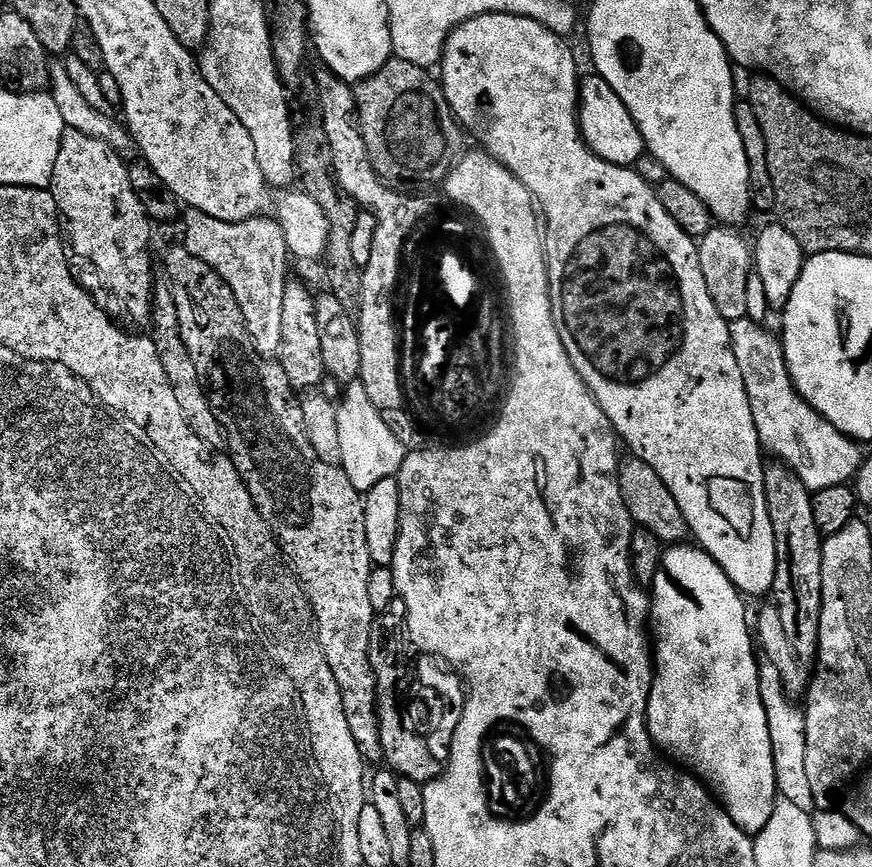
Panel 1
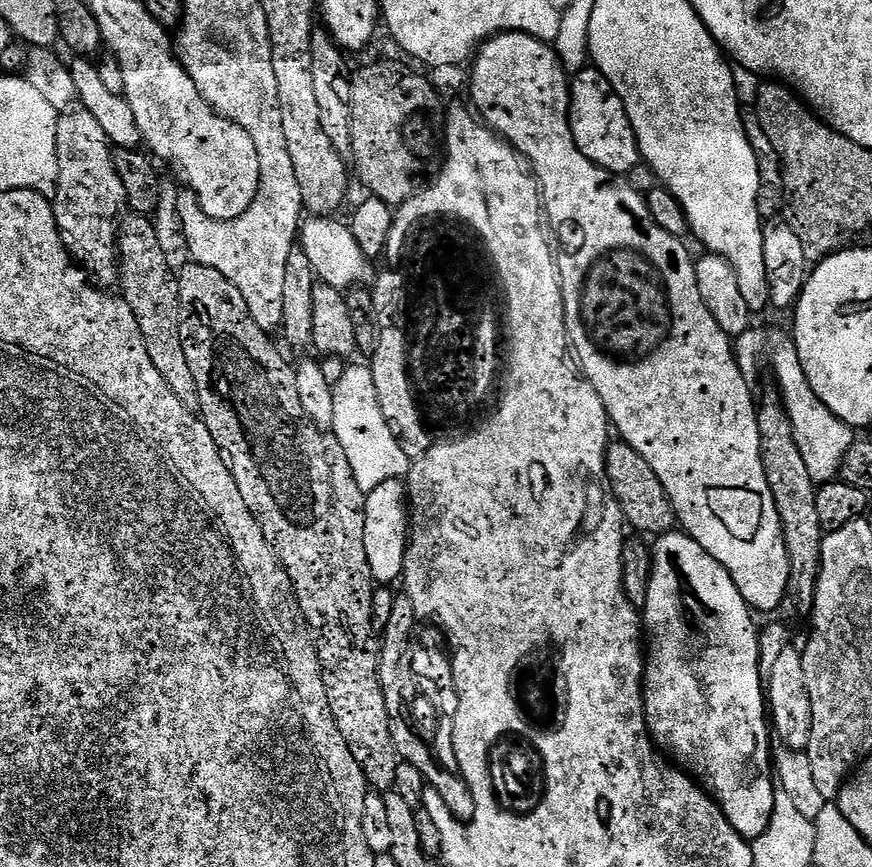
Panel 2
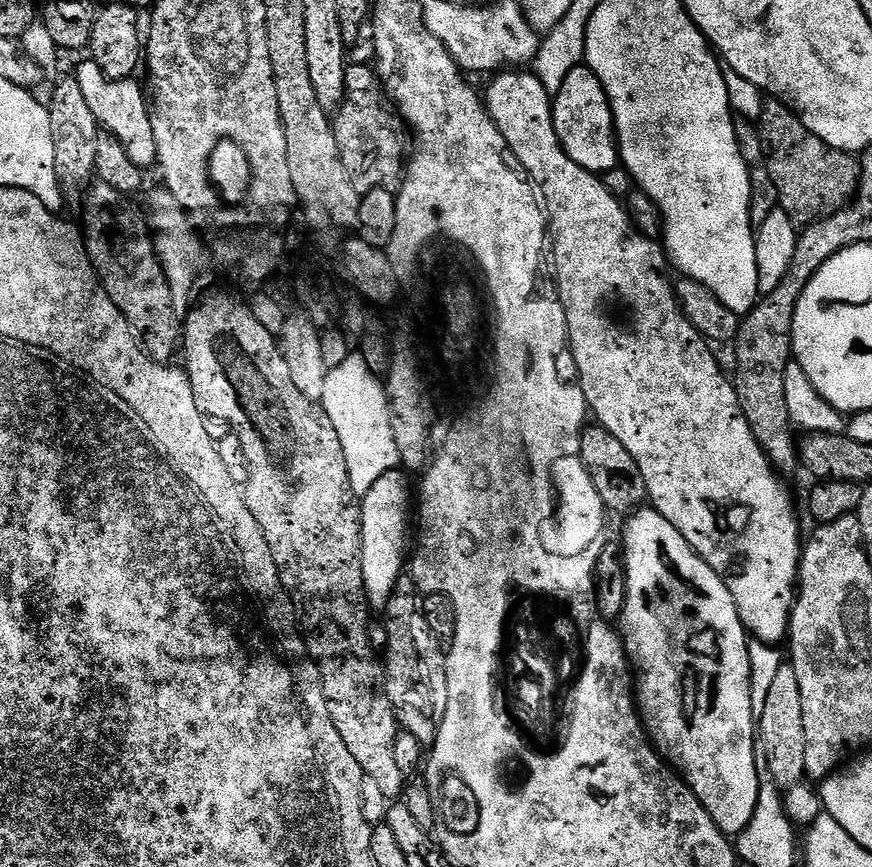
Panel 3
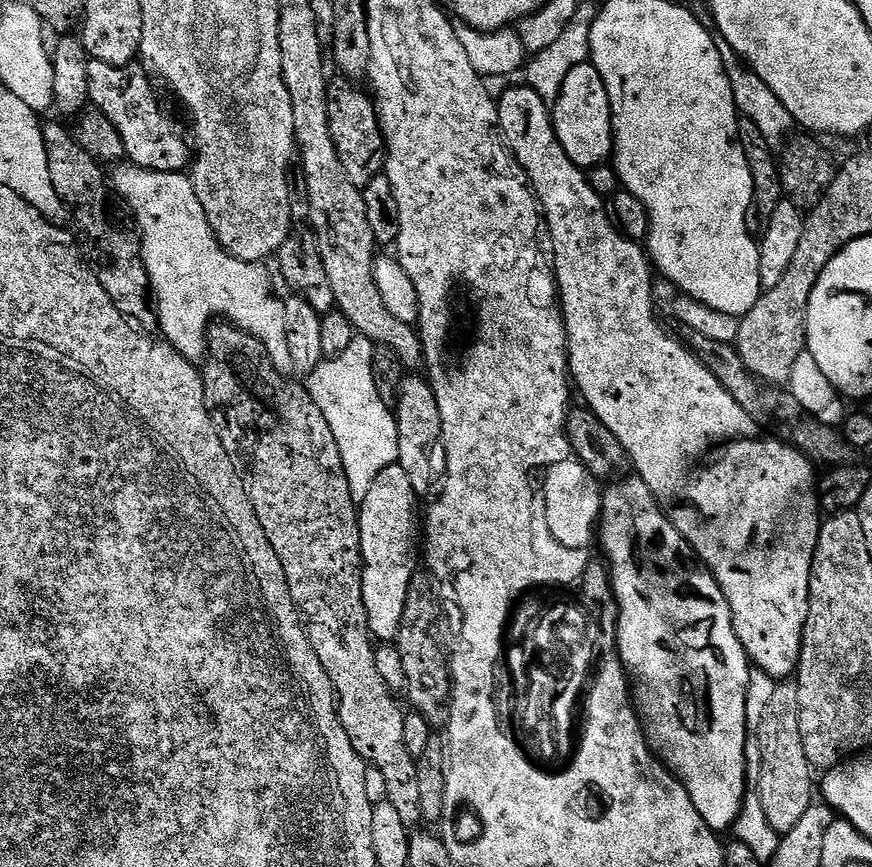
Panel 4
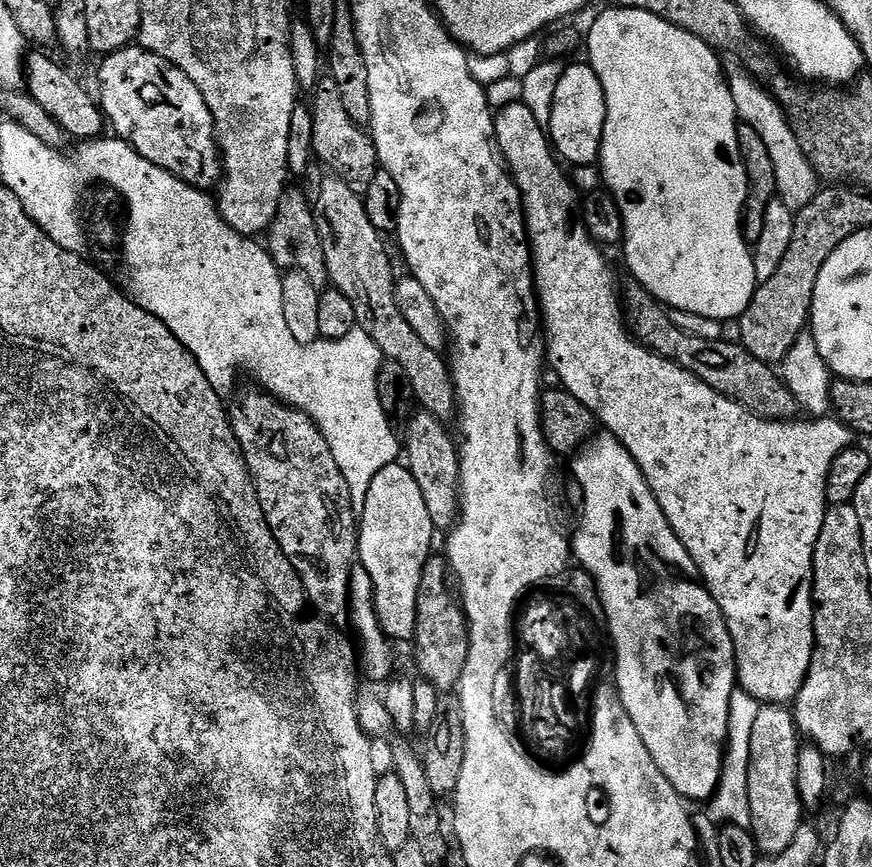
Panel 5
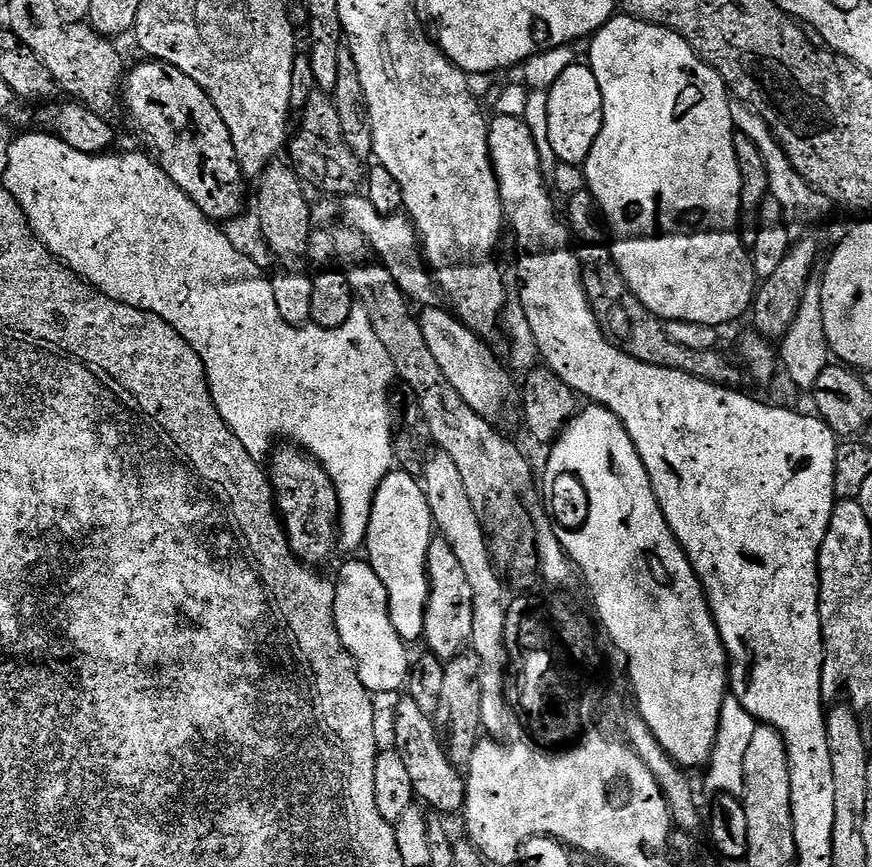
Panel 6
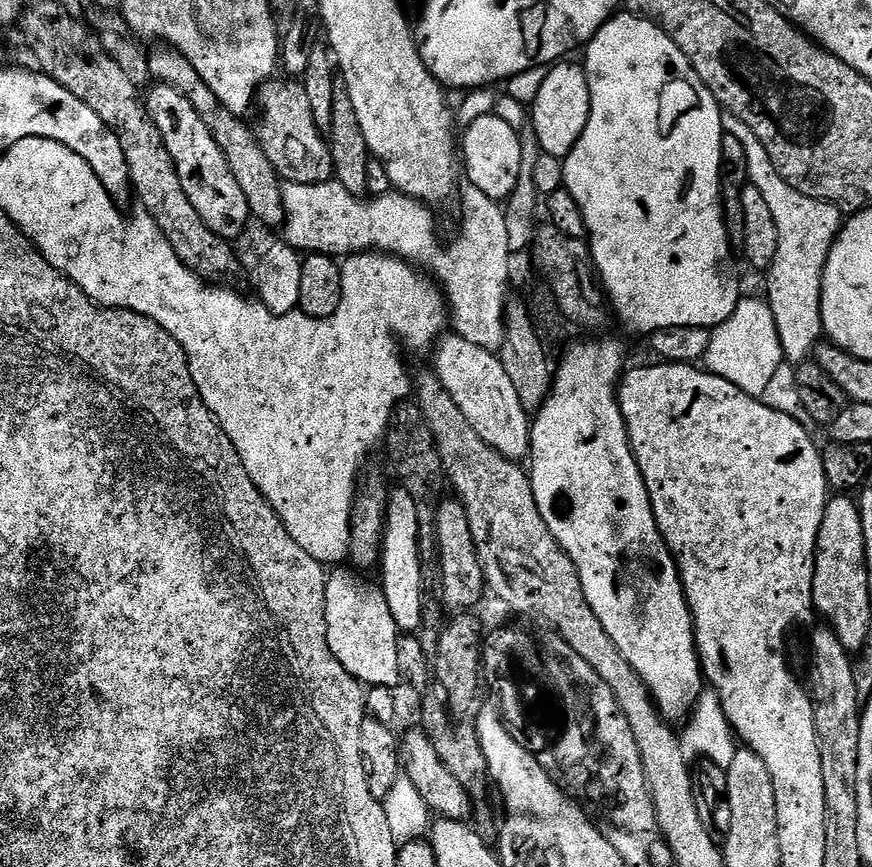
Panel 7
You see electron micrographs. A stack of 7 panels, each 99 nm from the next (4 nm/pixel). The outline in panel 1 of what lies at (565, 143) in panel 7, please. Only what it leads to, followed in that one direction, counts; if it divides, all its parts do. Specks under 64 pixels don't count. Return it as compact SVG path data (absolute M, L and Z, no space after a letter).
M595 74L585 75L580 82L580 135L588 144L595 156L611 164L623 168L631 168L638 162L638 158L645 155L644 139L640 127L630 118L630 110L626 110L626 102L614 94L610 82L606 82Z

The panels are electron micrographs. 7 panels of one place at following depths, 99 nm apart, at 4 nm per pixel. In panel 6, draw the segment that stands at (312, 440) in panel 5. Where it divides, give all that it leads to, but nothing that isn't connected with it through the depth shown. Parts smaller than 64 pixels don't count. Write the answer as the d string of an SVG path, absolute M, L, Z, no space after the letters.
M295 446L281 448L284 449L271 457L273 460L272 468L270 467L272 491L280 523L284 526L288 545L294 555L309 566L320 566L316 564L326 563L331 558L332 551L337 551L338 548L338 494L334 490L334 482L313 456Z

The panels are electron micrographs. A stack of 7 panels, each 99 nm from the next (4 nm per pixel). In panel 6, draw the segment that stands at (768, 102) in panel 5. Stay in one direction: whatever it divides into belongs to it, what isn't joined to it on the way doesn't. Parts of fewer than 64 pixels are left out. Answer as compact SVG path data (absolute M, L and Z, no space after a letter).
M733 99L730 103L730 118L733 129L746 134L746 138L750 138L750 142L754 142L754 146L758 146L758 154L762 154L762 162L766 164L767 191L776 199L778 206L782 206L784 215L789 221L801 220L804 224L812 224L815 220L822 219L828 211L833 211L832 201L827 200L818 190L811 188L800 177L798 170L794 170L794 166L790 166L779 142L773 138L772 131L768 129L766 122L762 122L762 118L758 118L758 114L754 114L754 110L746 107L741 100Z

